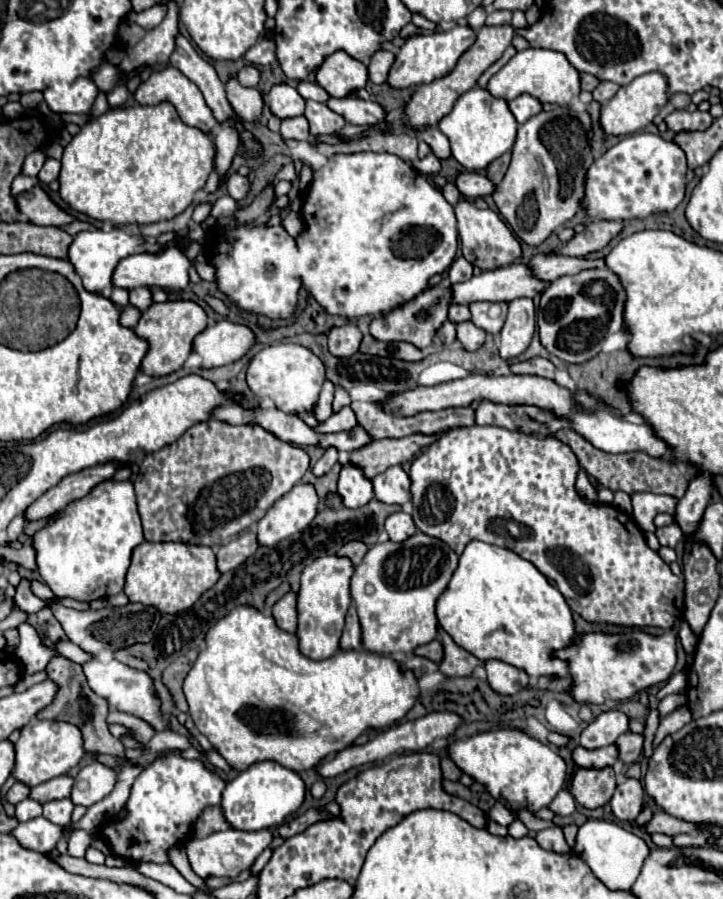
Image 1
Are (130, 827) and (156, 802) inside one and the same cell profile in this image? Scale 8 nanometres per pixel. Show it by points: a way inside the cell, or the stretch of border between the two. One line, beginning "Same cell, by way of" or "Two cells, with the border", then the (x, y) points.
Same cell, by way of (143, 812)

